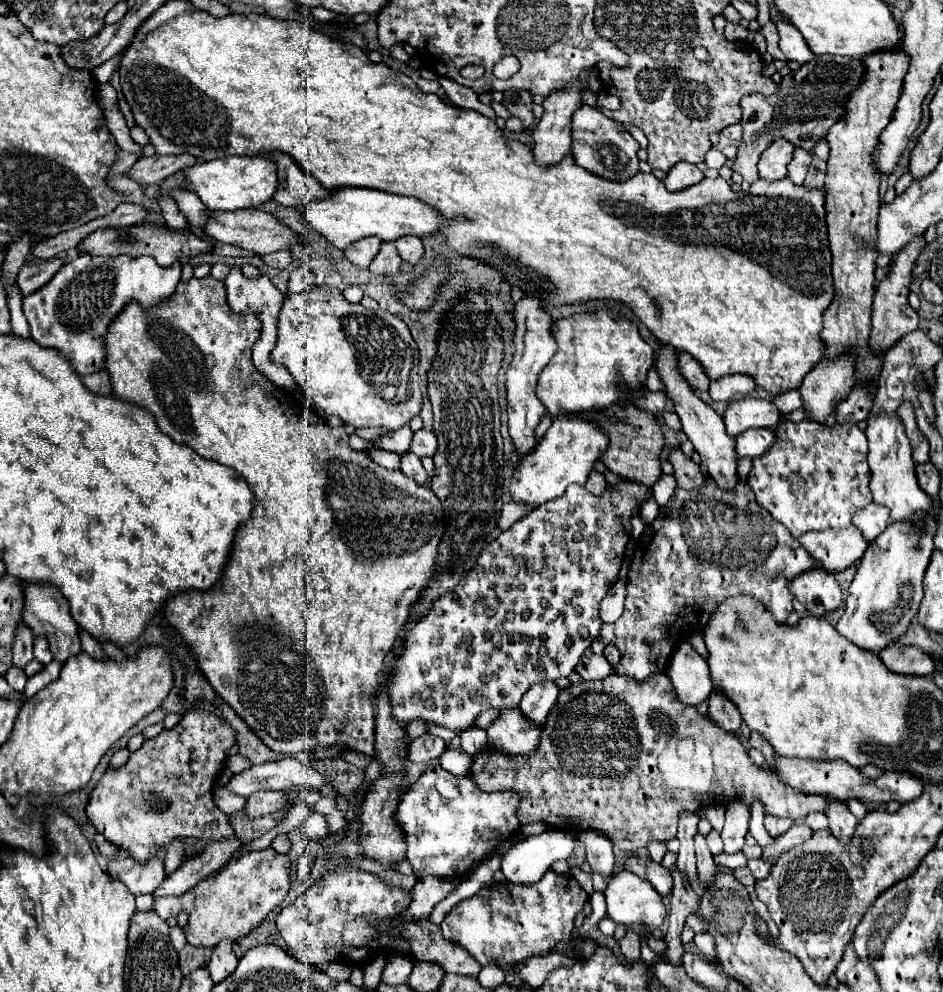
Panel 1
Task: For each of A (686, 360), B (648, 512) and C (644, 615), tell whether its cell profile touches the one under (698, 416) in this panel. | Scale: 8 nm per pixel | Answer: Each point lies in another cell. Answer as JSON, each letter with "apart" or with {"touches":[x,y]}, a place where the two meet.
{"A":{"touches":[681,374]},"B":"apart","C":{"touches":[724,489]}}

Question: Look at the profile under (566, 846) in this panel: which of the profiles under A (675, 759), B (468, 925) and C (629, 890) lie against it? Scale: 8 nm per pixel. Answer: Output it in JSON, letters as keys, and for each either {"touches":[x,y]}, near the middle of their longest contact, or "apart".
{"A":{"touches":[566,830]},"B":{"touches":[527,883]},"C":"apart"}

